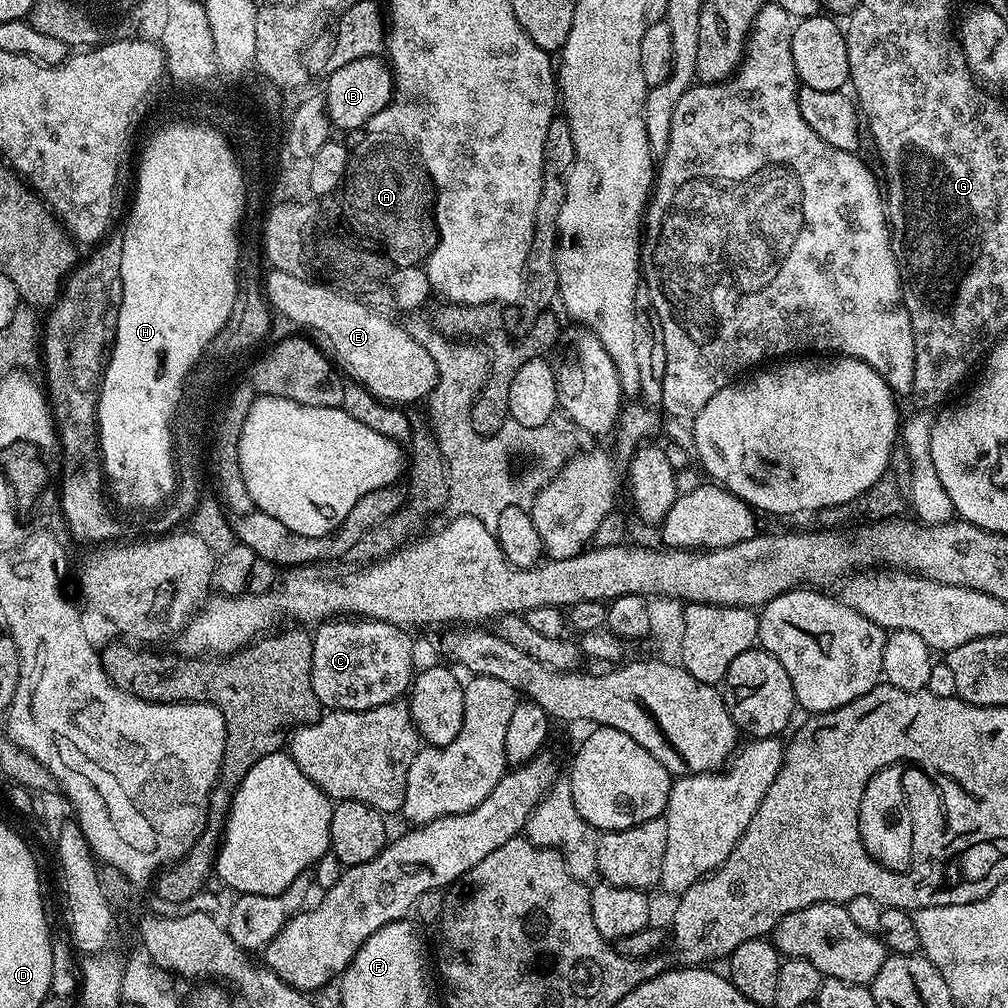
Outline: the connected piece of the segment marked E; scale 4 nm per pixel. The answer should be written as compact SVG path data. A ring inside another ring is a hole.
M275 270L269 271L269 273L268 281L266 281L266 276L262 284L267 303L277 313L280 311L290 323L297 324L300 327L297 329L307 330L309 333L316 332L315 339L322 342L323 347L331 353L345 377L351 378L355 383L361 384L366 390L373 392L379 400L397 406L409 406L408 404L414 403L415 400L423 401L432 393L432 387L436 385L434 358L430 358L427 348L415 335L411 336L402 325L392 321L395 319L361 307L361 302L349 303L341 291L337 291L335 287L329 286L327 283Z

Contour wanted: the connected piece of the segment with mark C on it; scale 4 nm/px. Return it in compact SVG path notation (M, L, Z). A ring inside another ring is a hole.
M332 618L311 633L310 682L321 709L361 712L401 699L414 679L412 640L398 624L367 618Z

